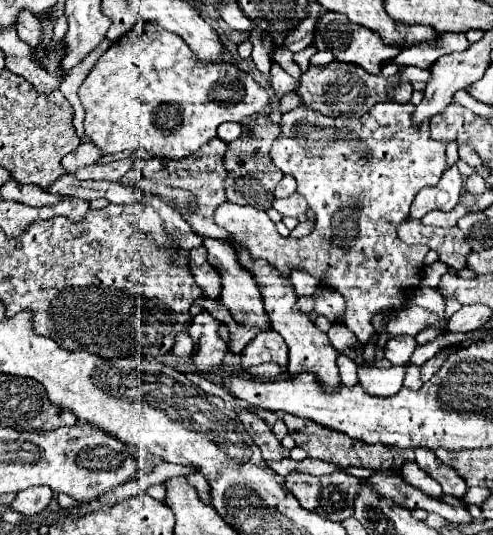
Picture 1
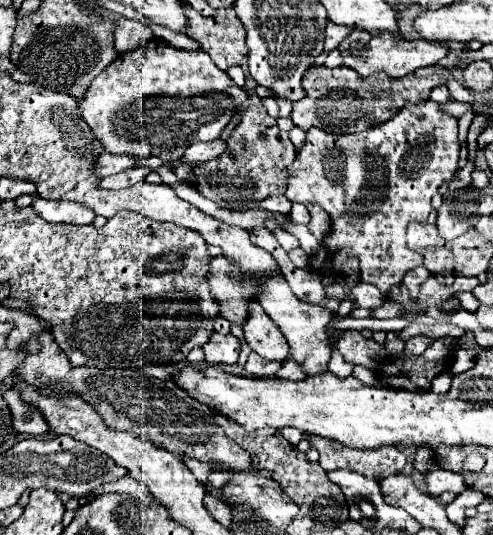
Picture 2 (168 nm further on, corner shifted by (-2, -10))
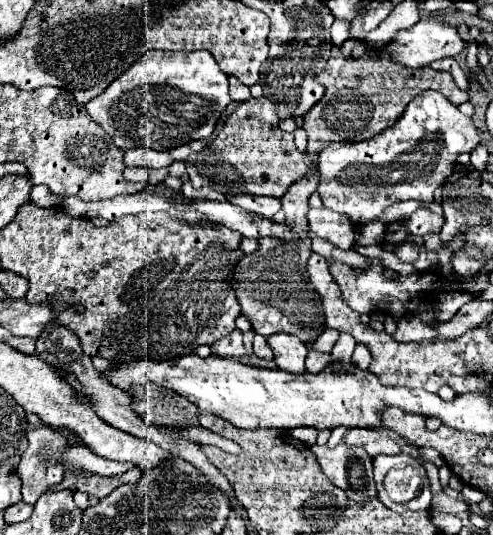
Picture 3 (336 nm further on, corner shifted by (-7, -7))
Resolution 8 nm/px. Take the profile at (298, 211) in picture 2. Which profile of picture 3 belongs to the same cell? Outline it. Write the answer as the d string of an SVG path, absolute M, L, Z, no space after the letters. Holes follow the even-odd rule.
M328 208L308 210L310 232L338 246L340 250L352 250L354 246L354 226L348 216L332 212Z

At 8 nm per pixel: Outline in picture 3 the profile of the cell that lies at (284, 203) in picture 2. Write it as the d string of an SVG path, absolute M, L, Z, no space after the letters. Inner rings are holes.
M236 194L236 196L228 196L228 200L248 212L256 212L264 218L272 218L280 208L282 202L278 198L270 198L270 196L252 196L252 194Z

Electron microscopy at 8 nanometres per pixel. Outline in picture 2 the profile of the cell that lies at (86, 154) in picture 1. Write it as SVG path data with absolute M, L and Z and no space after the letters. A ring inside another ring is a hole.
M103 151L95 165L95 173L99 177L109 177L109 175L121 173L133 165L137 165L137 159L133 155L111 155L111 153Z

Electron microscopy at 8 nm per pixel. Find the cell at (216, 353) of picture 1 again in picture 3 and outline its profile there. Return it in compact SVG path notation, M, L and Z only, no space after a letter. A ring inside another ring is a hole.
M236 328L234 332L230 332L224 340L216 342L212 346L212 352L216 356L222 356L222 358L238 358L238 356L244 356L244 344L242 344L242 332Z

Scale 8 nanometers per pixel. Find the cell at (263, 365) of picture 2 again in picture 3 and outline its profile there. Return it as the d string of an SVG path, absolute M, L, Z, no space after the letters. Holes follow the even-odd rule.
M256 334L256 338L254 338L254 354L256 354L258 358L264 358L264 360L272 360L272 358L274 358L274 356L272 356L272 350L268 348L264 336L258 336L258 334Z

